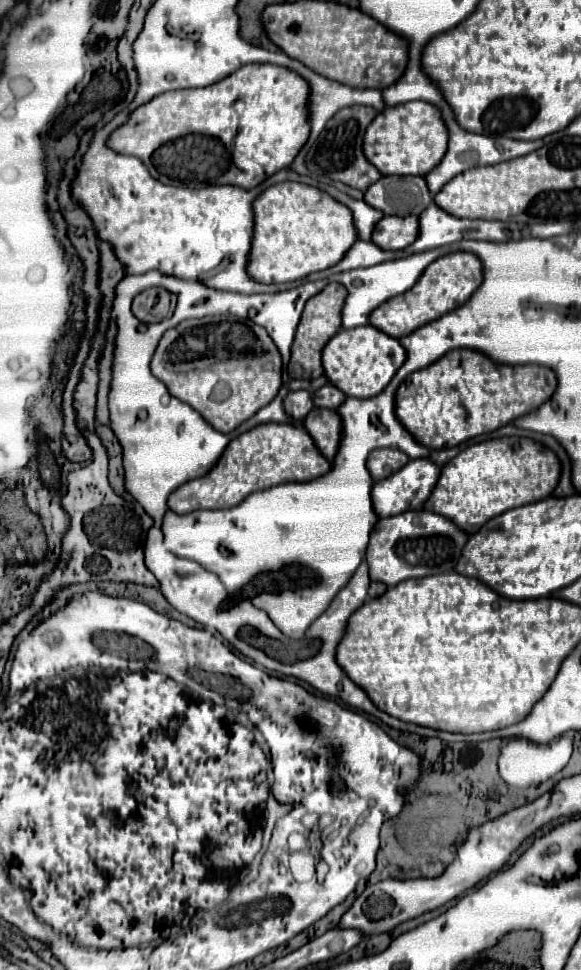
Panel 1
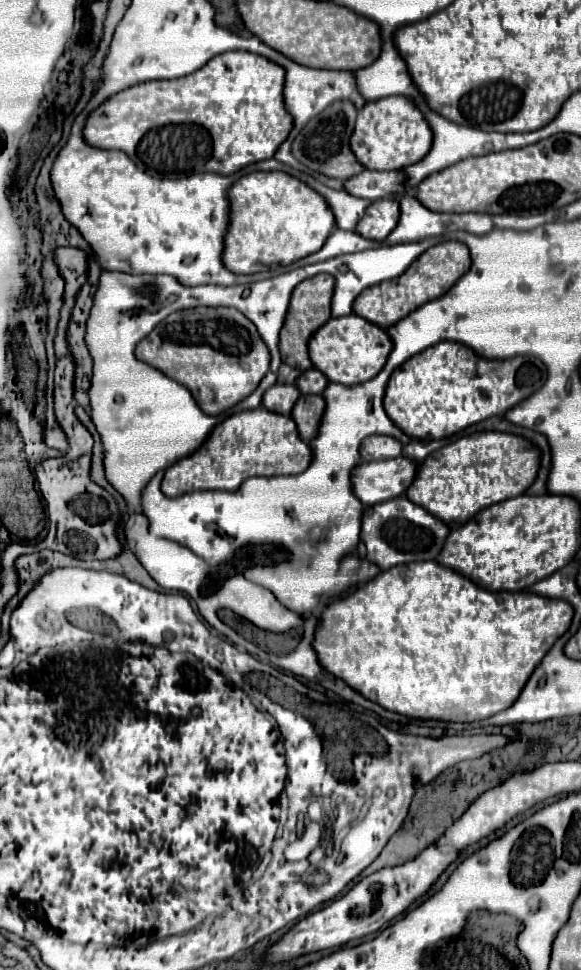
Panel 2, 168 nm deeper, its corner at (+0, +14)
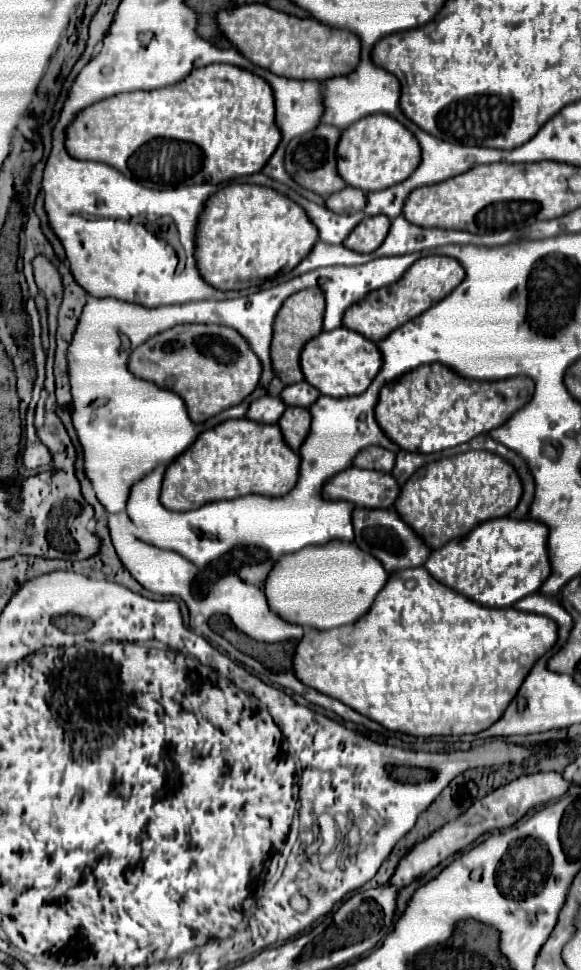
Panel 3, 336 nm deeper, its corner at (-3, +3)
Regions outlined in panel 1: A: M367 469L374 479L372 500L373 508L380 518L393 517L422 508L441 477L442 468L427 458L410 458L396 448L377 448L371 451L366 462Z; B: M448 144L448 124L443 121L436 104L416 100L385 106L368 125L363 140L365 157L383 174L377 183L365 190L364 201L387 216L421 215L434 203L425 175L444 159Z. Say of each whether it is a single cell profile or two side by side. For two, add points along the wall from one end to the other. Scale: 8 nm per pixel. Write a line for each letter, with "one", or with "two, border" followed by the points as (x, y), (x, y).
A: two, border (410, 458), (395, 473), (374, 482)
B: two, border (383, 176), (386, 174), (424, 176)

